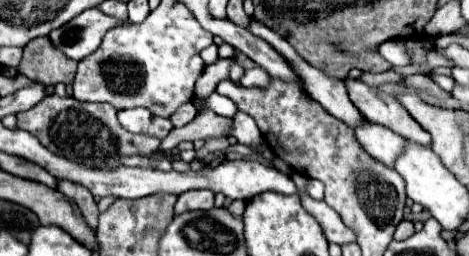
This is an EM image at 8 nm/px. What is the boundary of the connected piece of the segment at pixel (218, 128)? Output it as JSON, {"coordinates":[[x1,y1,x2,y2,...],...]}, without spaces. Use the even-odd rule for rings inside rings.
{"coordinates":[[210,110,200,112,190,124,182,126,182,128,174,128,162,142,160,142,160,152,170,154,170,148,176,148,180,142,194,142,198,138,208,140,208,138,216,138,228,136,228,130,232,126,232,120,226,120,226,117,218,116]]}

